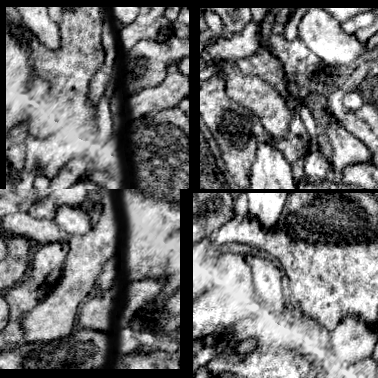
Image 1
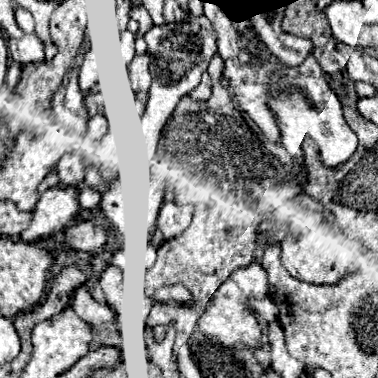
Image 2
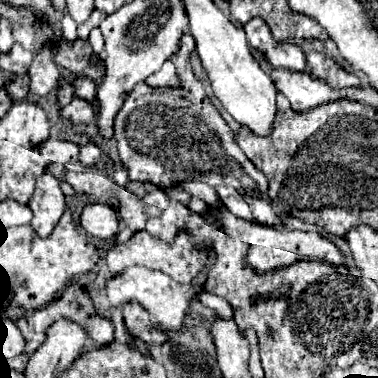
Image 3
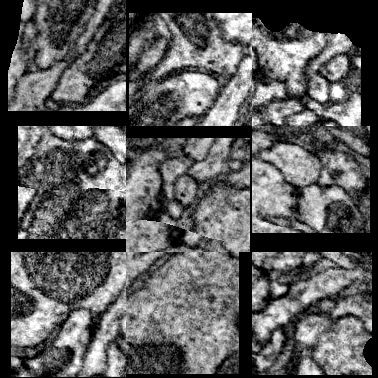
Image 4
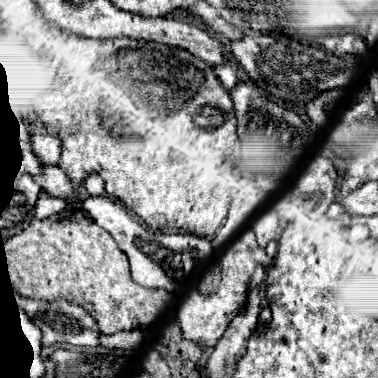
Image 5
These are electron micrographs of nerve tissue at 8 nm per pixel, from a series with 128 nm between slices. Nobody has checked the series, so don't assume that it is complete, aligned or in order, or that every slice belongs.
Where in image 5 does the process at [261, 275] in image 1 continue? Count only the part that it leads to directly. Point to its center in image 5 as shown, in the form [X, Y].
[203, 313]

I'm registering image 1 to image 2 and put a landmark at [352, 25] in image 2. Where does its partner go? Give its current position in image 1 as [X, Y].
[324, 46]

